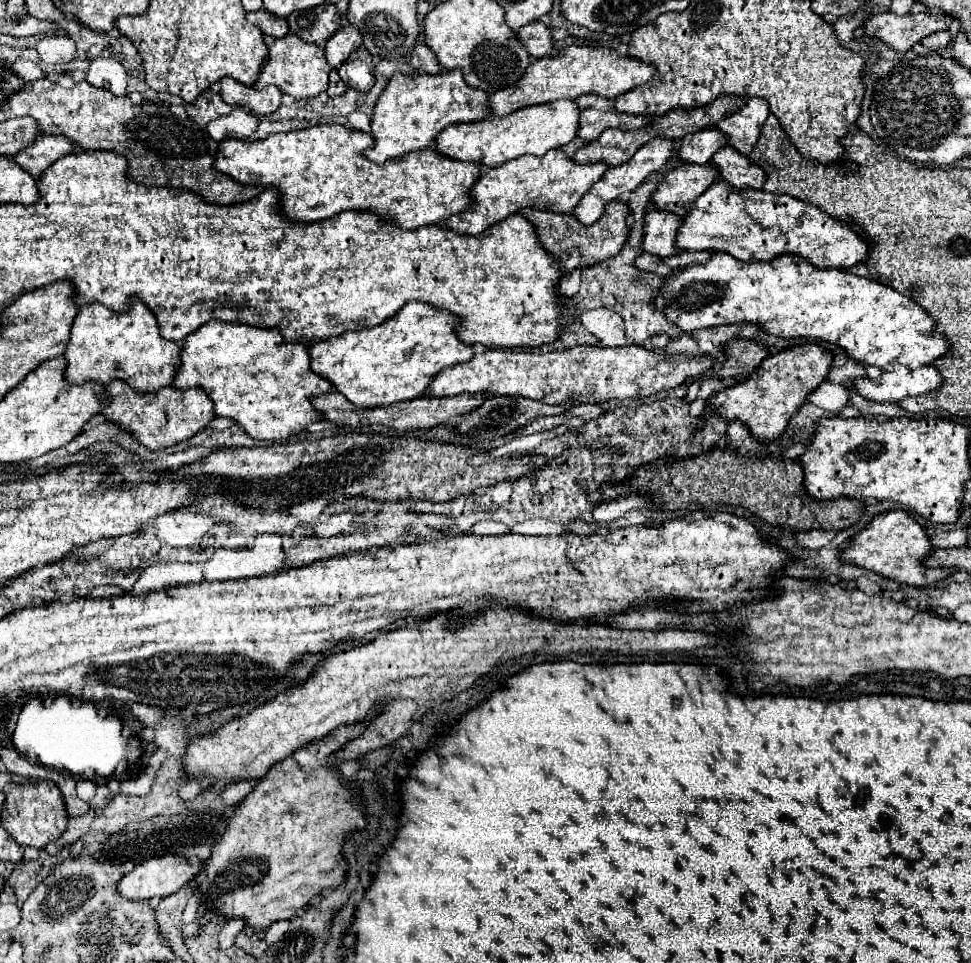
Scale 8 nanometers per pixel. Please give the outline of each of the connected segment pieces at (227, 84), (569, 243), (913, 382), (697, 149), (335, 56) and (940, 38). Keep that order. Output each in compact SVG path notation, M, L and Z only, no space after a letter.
M230 77L222 79L222 99L228 105L236 105L236 107L244 107L246 111L258 113L258 115L270 115L280 107L282 101L282 91L278 87L266 87L262 91L254 89L254 87L246 87Z
M610 201L606 205L602 219L598 219L590 227L578 223L578 217L574 217L572 213L540 211L540 209L532 209L532 207L526 207L520 213L536 225L542 247L562 261L564 275L570 275L572 269L576 269L576 267L584 269L584 267L590 267L594 263L604 261L604 259L614 257L618 251L622 251L622 247L630 235L630 227L626 223L626 219L630 215L630 207L628 207L628 203L622 203L622 201Z
M930 363L928 367L892 367L886 369L880 379L862 379L856 381L856 389L862 397L872 401L898 403L906 397L926 395L936 391L942 385L942 373Z
M706 129L696 131L694 135L686 135L686 139L680 141L680 159L688 163L708 163L712 155L728 145L728 137L720 129Z
M346 25L328 39L328 43L324 47L326 59L334 69L338 69L356 49L360 49L360 45L362 45L362 35L360 35L358 27Z
M938 31L938 33L934 33L934 35L924 37L924 39L922 39L922 45L928 47L928 49L932 49L932 51L936 51L936 49L944 49L944 47L948 47L950 41L952 41L950 31Z

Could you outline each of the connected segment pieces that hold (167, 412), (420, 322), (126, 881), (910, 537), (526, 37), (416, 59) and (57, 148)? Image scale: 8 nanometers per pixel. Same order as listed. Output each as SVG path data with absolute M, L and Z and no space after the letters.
M114 379L106 385L106 393L110 395L110 403L106 409L102 409L102 413L120 427L132 431L132 435L148 449L164 449L188 441L190 437L206 429L212 419L216 419L214 403L206 395L206 391L202 391L202 387L174 389L170 385L154 393L136 393L132 387L128 387L126 381Z
M412 301L376 327L344 331L338 337L314 343L312 371L328 379L358 407L384 407L422 397L434 375L446 367L470 361L472 355L472 345L458 339L458 315L422 301Z
M164 855L142 861L134 871L118 881L118 893L130 901L152 897L168 897L198 875L200 867L192 867L184 857Z
M886 511L882 515L876 515L872 523L862 529L858 535L852 537L852 545L842 551L842 561L856 563L858 567L870 569L882 577L914 585L914 587L926 587L930 583L942 581L948 575L954 573L954 569L930 569L926 567L924 559L934 551L934 545L926 533L926 529L914 521L906 511Z
M534 21L522 29L518 29L518 37L522 37L522 43L526 45L528 53L538 59L538 57L548 57L554 51L554 39L552 39L552 29L540 21Z
M420 43L420 45L414 47L414 51L410 55L410 63L412 63L412 67L416 67L418 73L430 73L430 75L434 75L434 73L442 71L436 55L432 53L432 49L426 47L426 43Z
M38 135L38 141L34 141L32 147L22 149L14 161L20 163L22 169L30 171L34 179L40 179L40 175L50 167L50 163L56 163L60 157L76 153L76 143L70 141L66 135Z

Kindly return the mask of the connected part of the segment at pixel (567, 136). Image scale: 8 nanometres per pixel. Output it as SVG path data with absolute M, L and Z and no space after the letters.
M552 101L546 105L532 105L518 109L506 117L488 117L478 123L458 123L450 125L436 139L436 149L458 161L476 161L488 167L498 167L520 155L546 155L550 149L568 145L578 131L580 109L576 101Z

